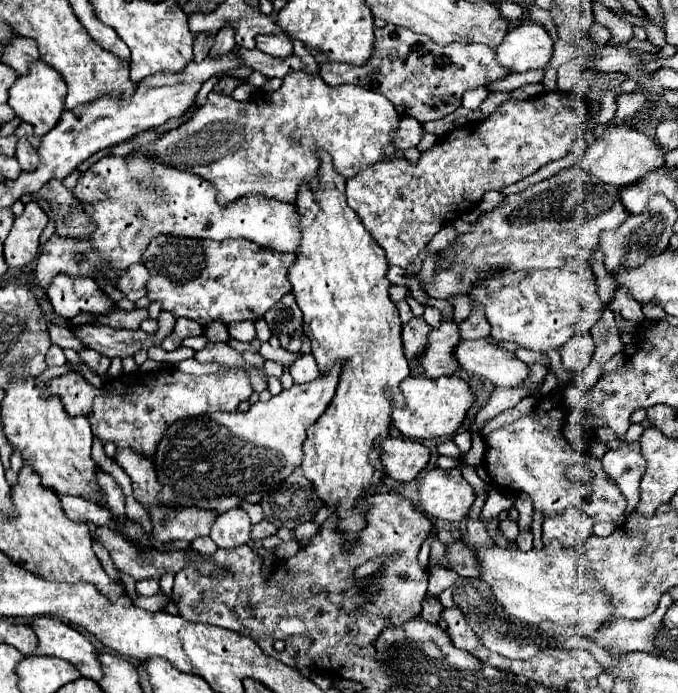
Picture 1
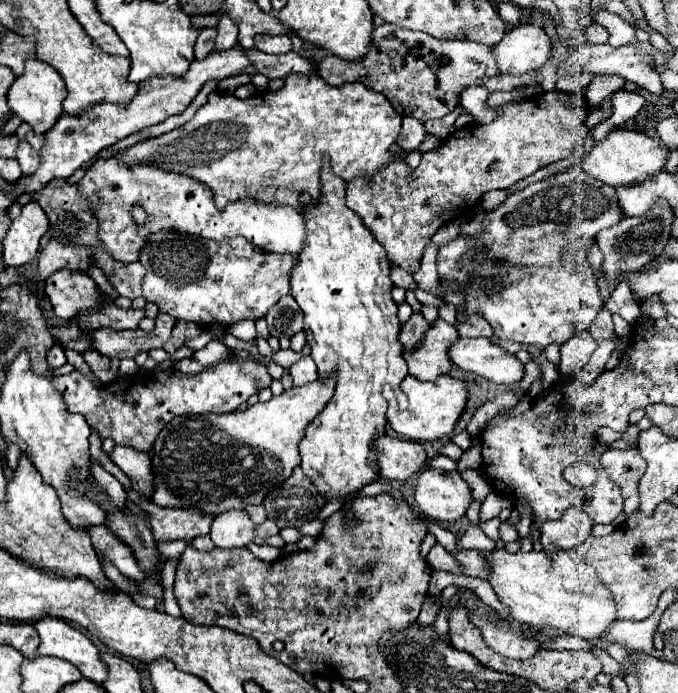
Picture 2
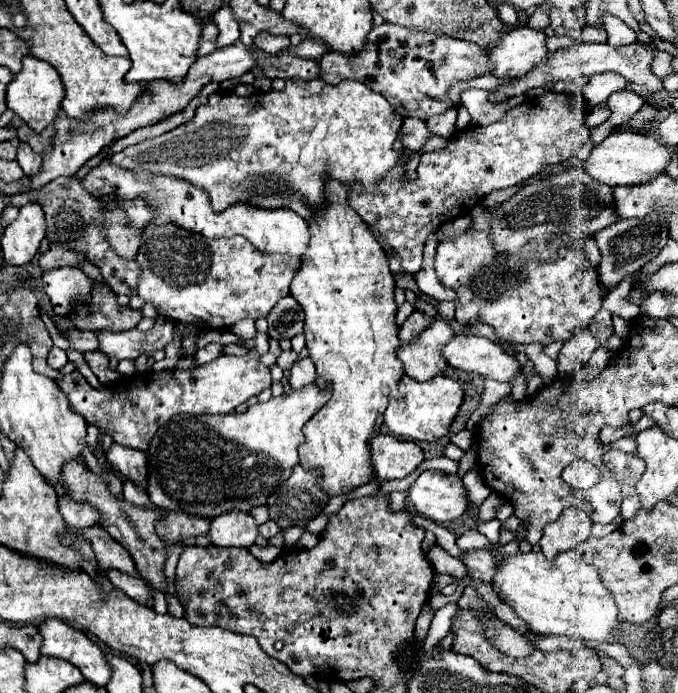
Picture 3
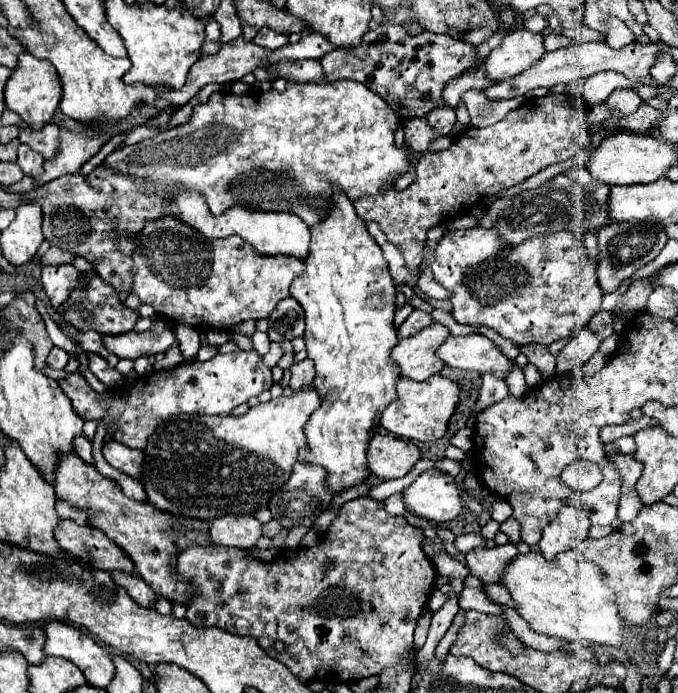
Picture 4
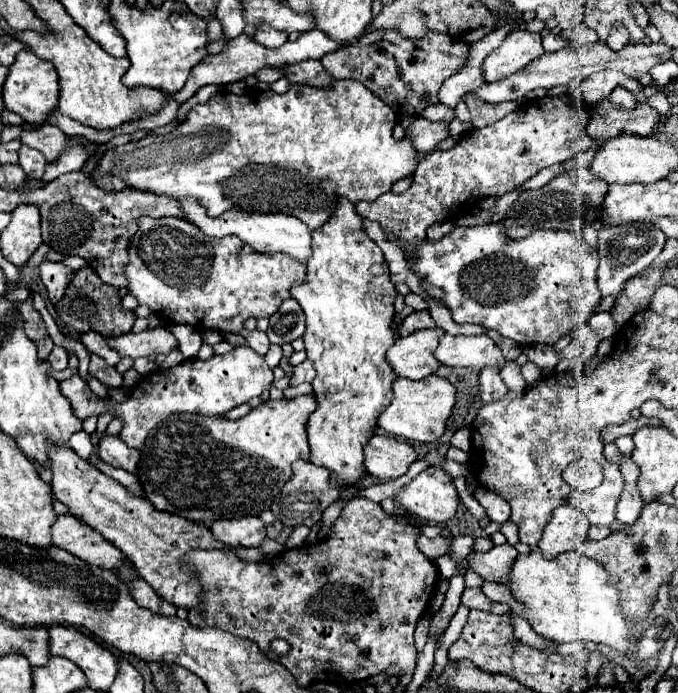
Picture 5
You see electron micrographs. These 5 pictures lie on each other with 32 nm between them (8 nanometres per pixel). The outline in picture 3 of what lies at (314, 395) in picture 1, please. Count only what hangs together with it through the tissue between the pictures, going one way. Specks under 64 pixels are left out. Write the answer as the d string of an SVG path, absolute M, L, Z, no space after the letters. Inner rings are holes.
M308 384L298 390L284 392L268 402L258 402L246 412L230 412L224 416L176 416L164 424L148 448L148 496L158 508L184 510L204 518L216 518L230 510L248 512L252 506L266 504L268 496L290 478L290 470L300 462L298 446L304 442L304 424L328 402L330 390Z

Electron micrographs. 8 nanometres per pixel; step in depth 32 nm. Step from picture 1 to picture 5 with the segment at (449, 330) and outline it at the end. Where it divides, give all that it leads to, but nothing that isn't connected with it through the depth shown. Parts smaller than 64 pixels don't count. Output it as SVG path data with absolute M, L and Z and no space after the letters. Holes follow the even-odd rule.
M436 326L418 330L416 334L410 334L406 338L398 338L386 354L394 372L410 380L422 380L434 374L442 366L434 358L434 350L444 334L446 332Z

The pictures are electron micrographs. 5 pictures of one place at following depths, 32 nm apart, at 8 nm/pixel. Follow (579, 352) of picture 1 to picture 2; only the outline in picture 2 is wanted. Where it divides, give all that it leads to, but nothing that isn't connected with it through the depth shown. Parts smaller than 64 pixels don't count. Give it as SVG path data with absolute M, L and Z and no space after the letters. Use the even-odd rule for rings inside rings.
M580 332L572 336L568 342L560 346L560 372L562 374L578 374L590 360L596 350L596 342L590 332Z

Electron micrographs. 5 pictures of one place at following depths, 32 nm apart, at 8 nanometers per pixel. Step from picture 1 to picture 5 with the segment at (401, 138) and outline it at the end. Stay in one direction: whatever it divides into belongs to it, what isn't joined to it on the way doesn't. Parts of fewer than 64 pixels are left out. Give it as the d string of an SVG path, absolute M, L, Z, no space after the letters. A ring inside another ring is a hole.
M416 118L416 122L408 126L406 136L416 150L426 154L434 150L436 144L448 136L448 130L444 122L428 122L424 118Z

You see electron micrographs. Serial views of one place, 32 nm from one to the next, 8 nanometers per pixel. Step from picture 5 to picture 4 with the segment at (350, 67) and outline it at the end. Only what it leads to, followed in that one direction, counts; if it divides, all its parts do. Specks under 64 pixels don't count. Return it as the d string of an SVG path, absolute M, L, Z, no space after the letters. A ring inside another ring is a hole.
M398 24L376 26L364 36L360 48L338 48L320 60L328 82L354 78L372 92L380 94L402 118L426 118L432 110L448 106L442 98L442 90L450 80L476 68L476 62L480 62L476 56L476 46L464 40L454 40L446 34L432 32L410 34Z

